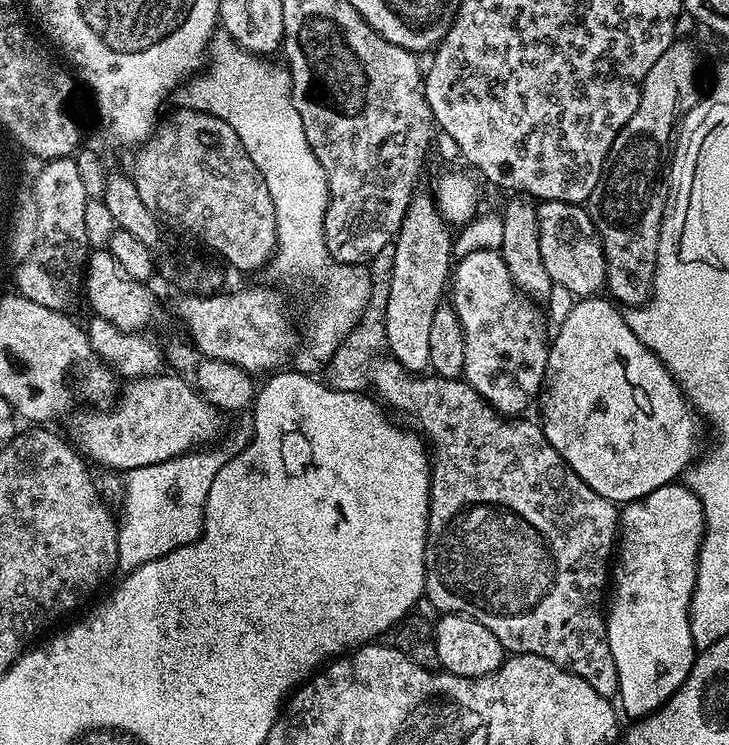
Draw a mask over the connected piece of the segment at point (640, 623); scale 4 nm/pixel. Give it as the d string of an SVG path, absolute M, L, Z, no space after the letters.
M687 483L667 484L646 494L641 500L623 505L618 525L618 559L610 576L606 619L608 645L618 674L618 708L625 717L643 718L658 711L679 690L682 682L686 682L690 674L698 649L690 634L688 611L696 585L696 562L702 541L704 507L688 489Z

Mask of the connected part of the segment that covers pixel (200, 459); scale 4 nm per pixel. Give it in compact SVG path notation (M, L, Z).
M205 446L179 456L170 458L166 462L154 462L150 466L138 466L134 470L123 473L124 480L124 513L119 513L118 527L118 558L117 565L125 573L133 572L138 566L146 562L154 562L154 558L162 558L162 554L170 554L200 537L204 528L204 507L206 494L210 494L210 486L218 470L228 461L229 453L223 452L216 446Z

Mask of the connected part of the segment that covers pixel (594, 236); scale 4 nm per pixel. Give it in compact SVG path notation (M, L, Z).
M545 200L537 207L536 217L540 223L542 262L546 262L546 274L550 274L553 285L557 289L565 288L572 298L597 295L605 287L608 275L600 235L587 207Z

